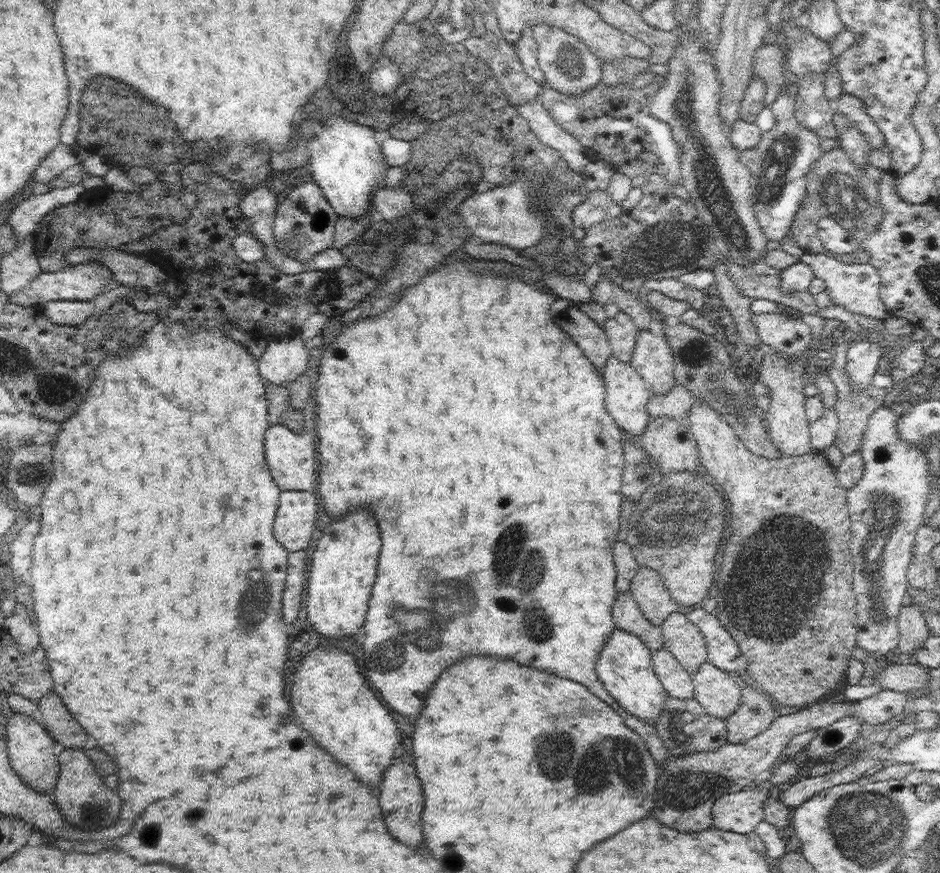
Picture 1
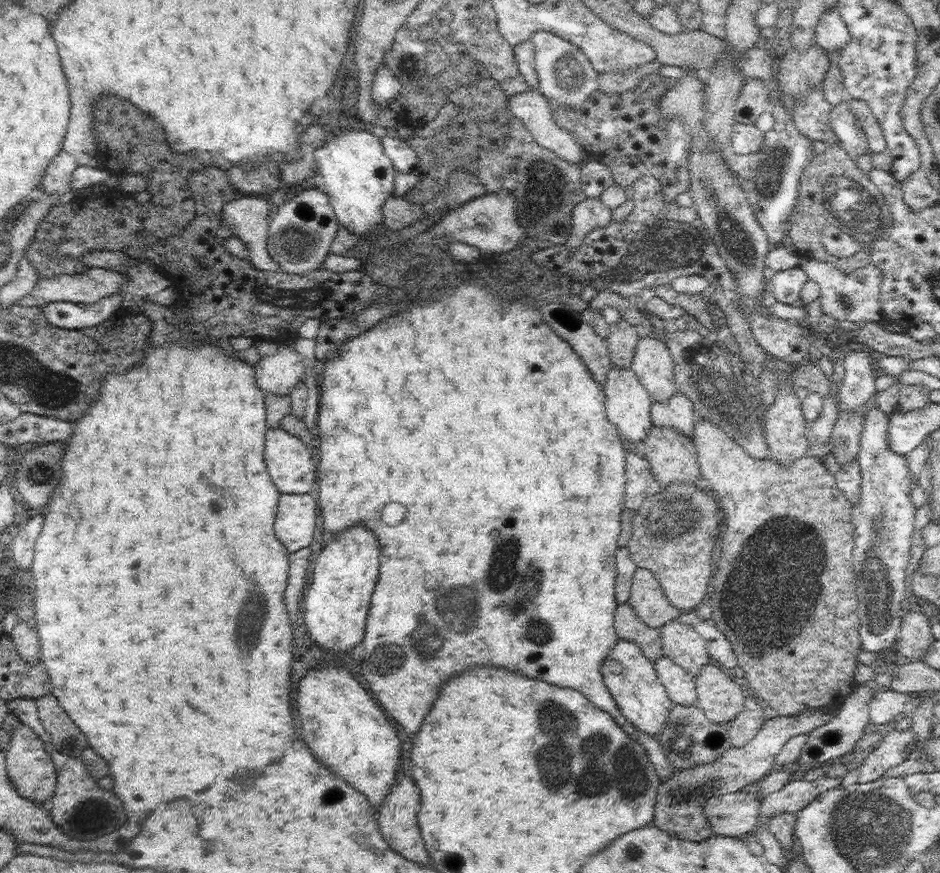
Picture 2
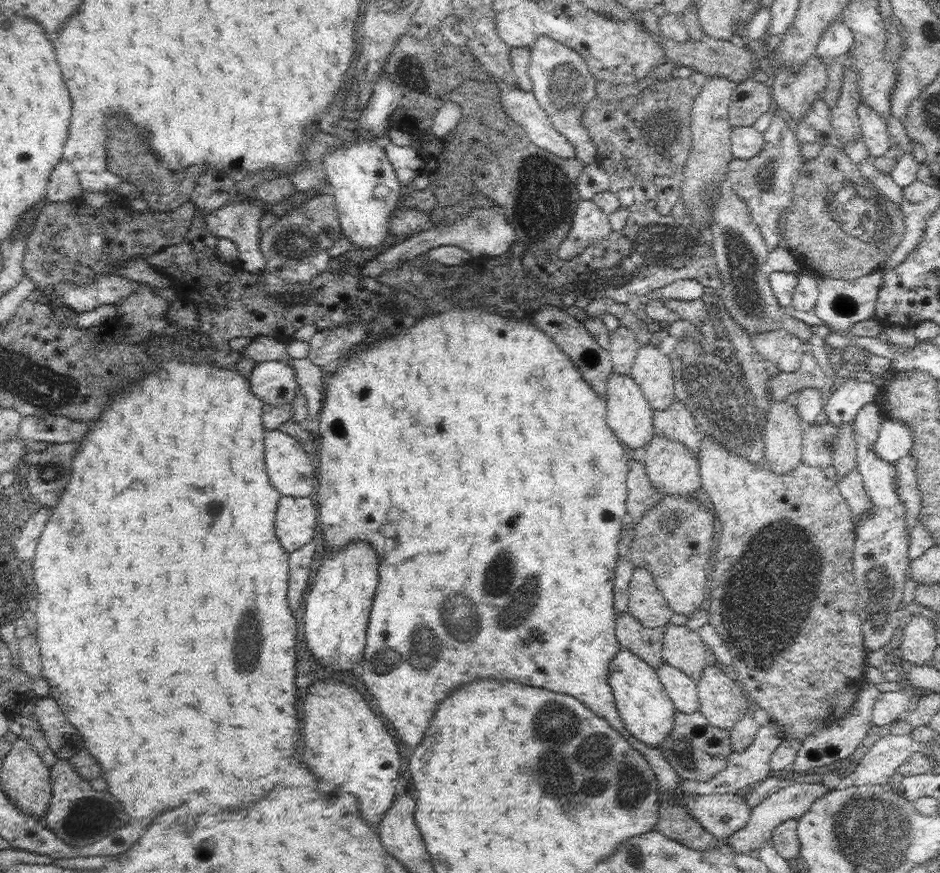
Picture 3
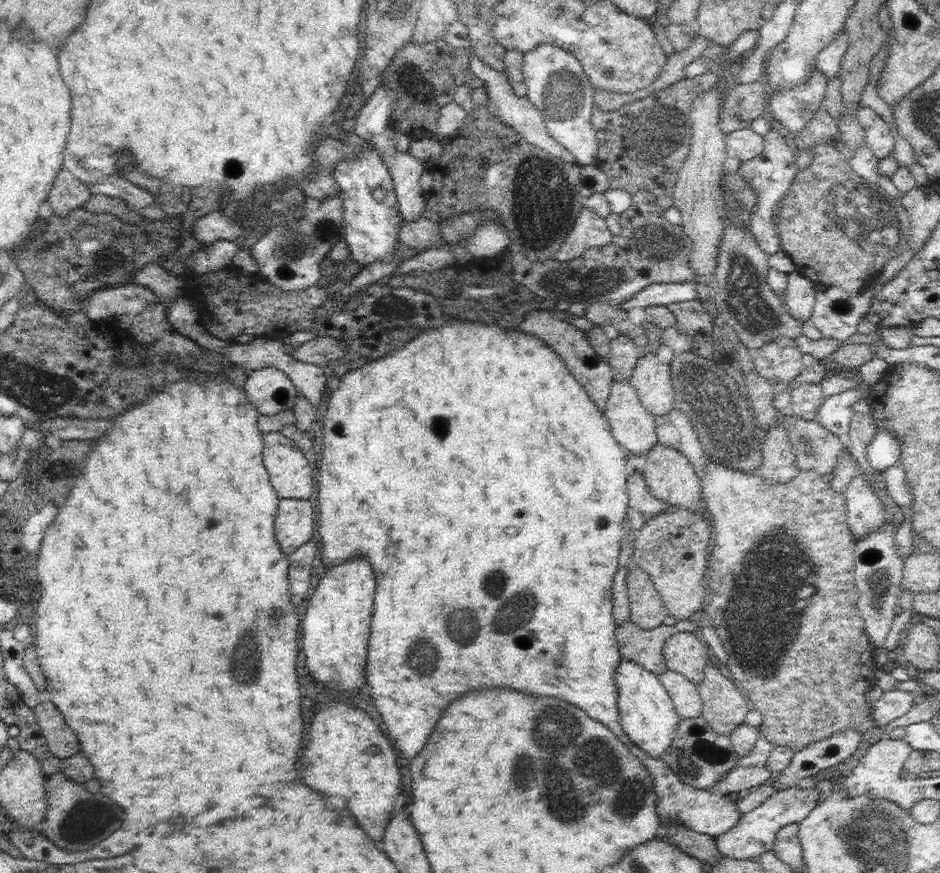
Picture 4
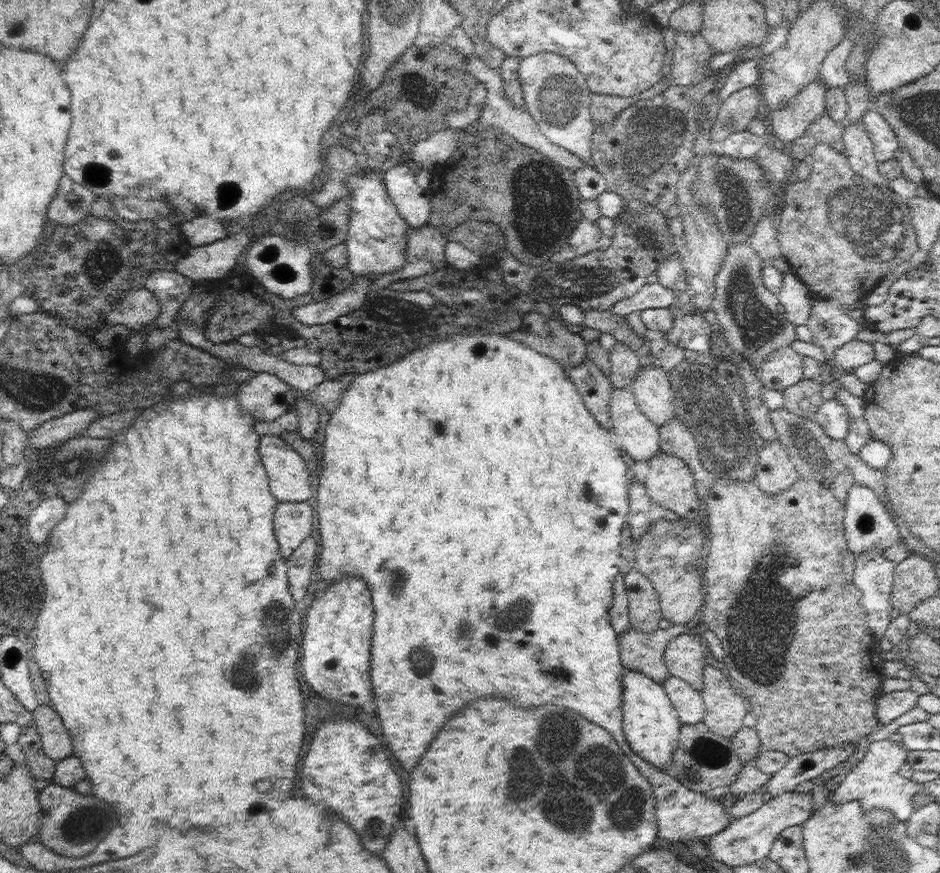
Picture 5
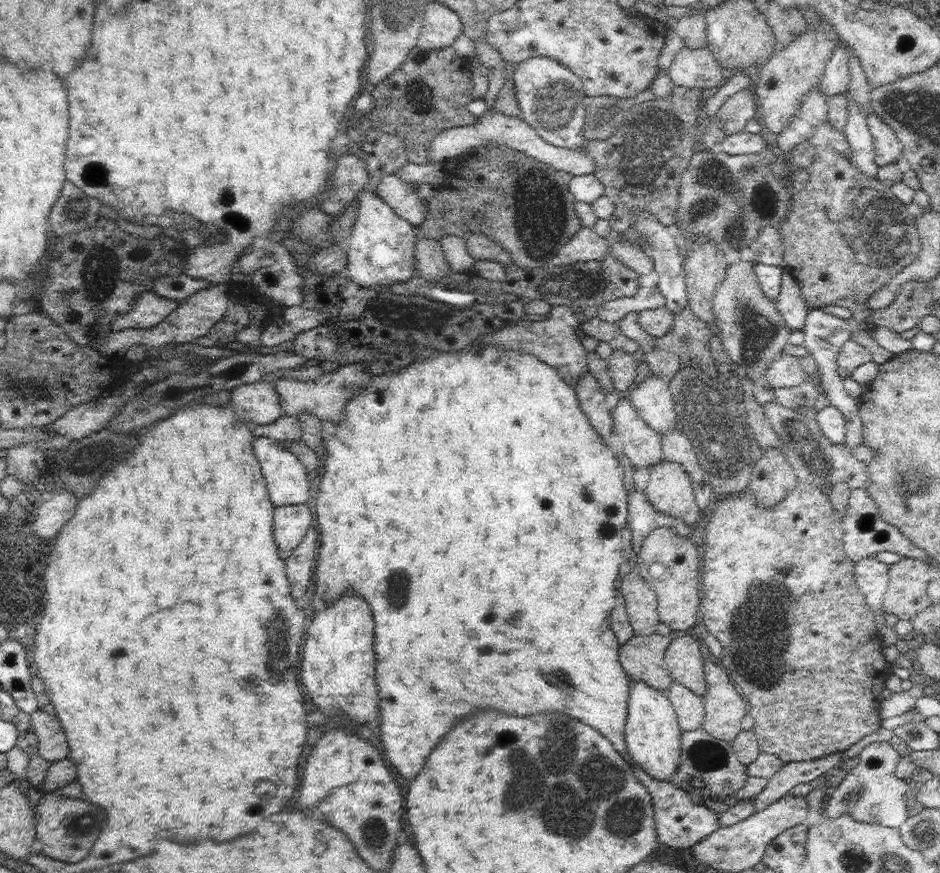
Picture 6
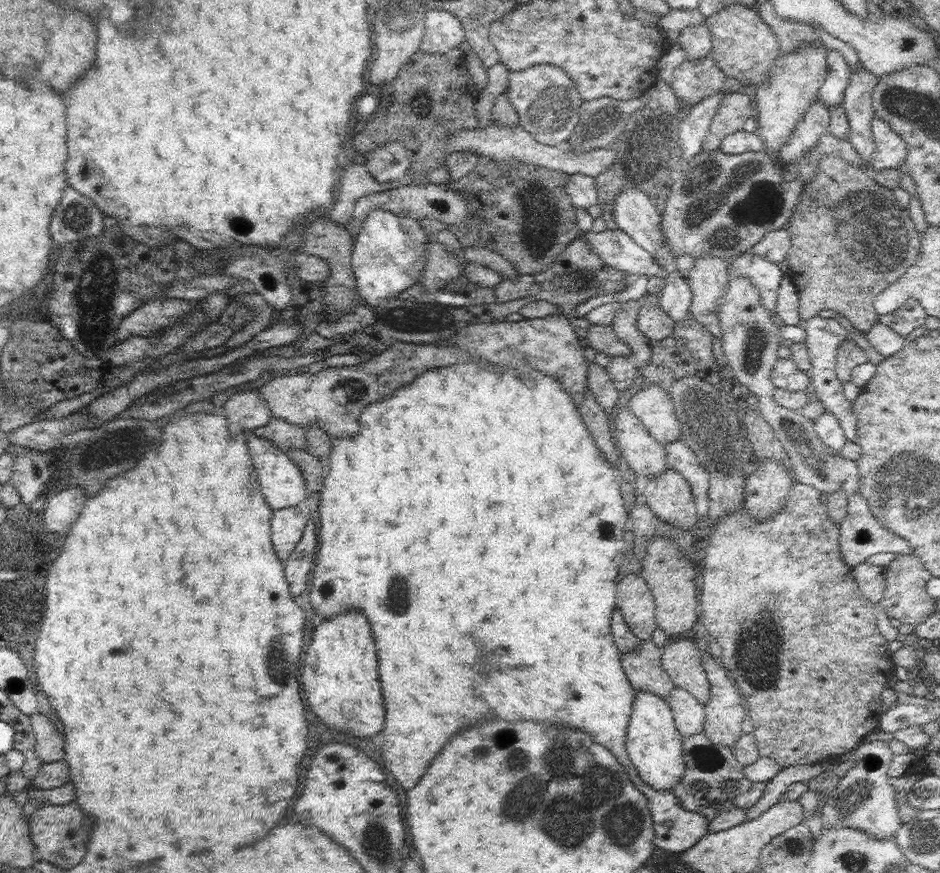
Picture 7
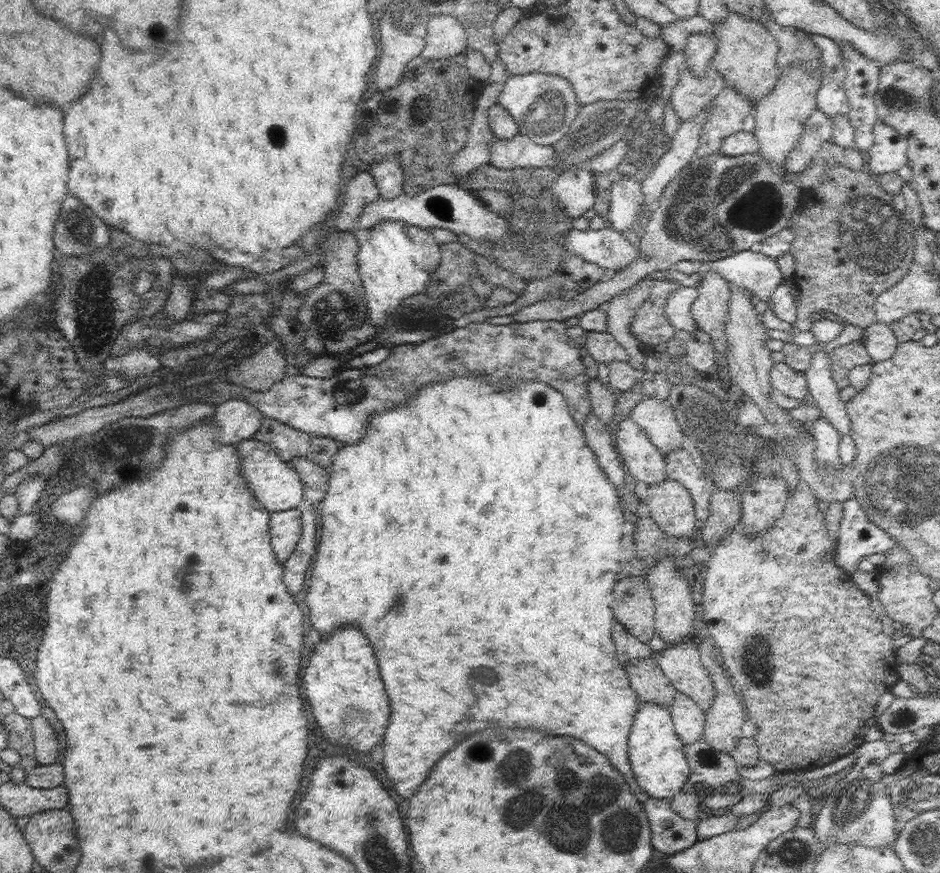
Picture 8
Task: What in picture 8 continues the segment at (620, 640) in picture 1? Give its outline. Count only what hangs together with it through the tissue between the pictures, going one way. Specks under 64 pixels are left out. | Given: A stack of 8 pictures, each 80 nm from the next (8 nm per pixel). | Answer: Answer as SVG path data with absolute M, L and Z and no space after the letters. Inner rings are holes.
M649 701L640 702L628 741L631 769L642 791L652 798L674 798L690 776L685 745L675 733L669 709Z

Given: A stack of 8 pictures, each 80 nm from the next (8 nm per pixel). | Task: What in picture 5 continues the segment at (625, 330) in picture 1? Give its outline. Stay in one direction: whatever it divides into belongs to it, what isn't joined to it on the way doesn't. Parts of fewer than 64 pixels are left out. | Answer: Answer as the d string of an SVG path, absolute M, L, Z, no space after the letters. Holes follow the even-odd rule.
M617 341L609 352L609 359L611 362L609 378L612 386L615 388L631 387L641 368L639 354L629 346Z

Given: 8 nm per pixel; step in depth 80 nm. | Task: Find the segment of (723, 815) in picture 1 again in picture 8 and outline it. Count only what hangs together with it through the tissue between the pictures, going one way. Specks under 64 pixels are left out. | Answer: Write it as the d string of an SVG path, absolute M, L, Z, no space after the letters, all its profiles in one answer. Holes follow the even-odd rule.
M474 372L467 373L466 376L452 376L442 383L431 382L403 404L397 404L383 412L375 412L367 424L366 434L356 445L339 444L338 454L334 456L329 468L329 488L319 504L322 536L314 556L313 568L310 569L310 586L303 593L310 610L309 620L321 637L330 636L331 632L345 624L355 624L370 641L387 695L392 698L391 715L382 742L383 768L387 778L391 779L393 788L402 798L412 798L414 792L428 778L432 766L468 734L488 728L494 730L500 724L508 728L534 728L542 734L574 736L580 742L585 742L605 754L613 767L622 773L630 791L637 796L646 811L653 848L667 855L686 850L697 841L698 821L686 820L676 814L671 809L670 799L646 795L637 783L628 754L629 734L640 702L639 696L630 687L625 668L618 661L612 632L615 616L610 604L615 597L613 591L618 581L616 576L628 556L625 547L620 545L627 515L619 492L598 466L596 455L586 444L585 432L577 426L573 416L570 416L561 392L536 380L533 385L512 384L508 394L498 394L492 392L494 386L490 386L490 383L485 380L485 376L477 376Z

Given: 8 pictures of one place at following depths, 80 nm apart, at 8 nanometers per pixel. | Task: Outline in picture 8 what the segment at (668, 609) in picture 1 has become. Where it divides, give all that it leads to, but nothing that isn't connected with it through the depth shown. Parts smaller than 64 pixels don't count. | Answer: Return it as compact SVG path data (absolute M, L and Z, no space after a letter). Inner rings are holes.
M628 576L617 581L613 591L612 608L615 620L621 622L624 628L644 644L648 644L656 633L655 604L646 576Z

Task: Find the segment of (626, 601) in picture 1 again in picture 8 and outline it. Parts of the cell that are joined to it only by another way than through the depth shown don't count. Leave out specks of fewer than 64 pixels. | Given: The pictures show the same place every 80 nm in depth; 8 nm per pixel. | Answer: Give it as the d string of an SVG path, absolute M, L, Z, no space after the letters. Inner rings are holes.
M640 657L632 660L631 664L625 667L627 678L629 680L630 687L639 696L639 702L649 701L661 706L662 708L670 709L675 699L677 691L672 687L670 680L666 678L659 665L654 659L648 657Z

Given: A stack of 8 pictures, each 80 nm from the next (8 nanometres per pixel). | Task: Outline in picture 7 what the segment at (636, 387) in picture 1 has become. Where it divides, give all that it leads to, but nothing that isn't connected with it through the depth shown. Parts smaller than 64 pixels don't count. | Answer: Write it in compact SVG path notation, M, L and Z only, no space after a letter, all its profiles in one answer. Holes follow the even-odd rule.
M630 408L614 413L612 433L618 440L621 457L636 474L644 473L649 478L660 476L668 468L665 447L648 432Z

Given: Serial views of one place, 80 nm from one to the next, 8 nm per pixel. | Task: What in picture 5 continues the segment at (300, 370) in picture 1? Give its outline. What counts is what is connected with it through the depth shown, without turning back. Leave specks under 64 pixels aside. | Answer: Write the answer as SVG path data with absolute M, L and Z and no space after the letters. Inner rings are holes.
M255 372L250 380L239 384L236 393L242 412L251 414L256 421L276 420L279 416L293 411L296 402L296 396L289 385L271 372Z

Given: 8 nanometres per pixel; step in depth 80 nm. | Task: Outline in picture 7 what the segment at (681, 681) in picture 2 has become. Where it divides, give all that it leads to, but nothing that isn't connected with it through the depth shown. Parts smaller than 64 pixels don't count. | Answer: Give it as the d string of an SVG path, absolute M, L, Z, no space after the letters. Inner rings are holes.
M676 687L668 700L678 732L685 738L703 732L705 705L690 692Z

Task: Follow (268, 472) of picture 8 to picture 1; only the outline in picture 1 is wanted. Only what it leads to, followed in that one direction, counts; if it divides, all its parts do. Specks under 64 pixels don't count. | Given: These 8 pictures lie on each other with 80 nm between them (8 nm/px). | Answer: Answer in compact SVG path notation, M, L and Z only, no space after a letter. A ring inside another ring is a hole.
M282 423L269 426L265 432L264 454L274 482L281 491L312 490L316 486L318 453L314 450L315 434L305 431L296 434Z

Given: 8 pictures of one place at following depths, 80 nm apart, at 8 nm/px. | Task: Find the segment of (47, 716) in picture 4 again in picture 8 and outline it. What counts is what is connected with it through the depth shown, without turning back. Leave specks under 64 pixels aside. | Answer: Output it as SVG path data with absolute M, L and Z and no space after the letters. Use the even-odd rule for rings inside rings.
M42 715L31 720L35 738L35 757L40 765L58 761L58 737L50 722Z

